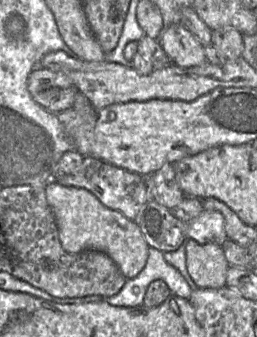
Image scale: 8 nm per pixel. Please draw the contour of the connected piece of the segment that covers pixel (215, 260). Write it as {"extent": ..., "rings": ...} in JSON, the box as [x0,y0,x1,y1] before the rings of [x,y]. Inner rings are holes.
{"extent":[184,238,229,289],"rings":[[[191,238],[184,242],[188,274],[200,289],[216,289],[226,285],[229,264],[222,247],[215,243],[200,244]]]}

